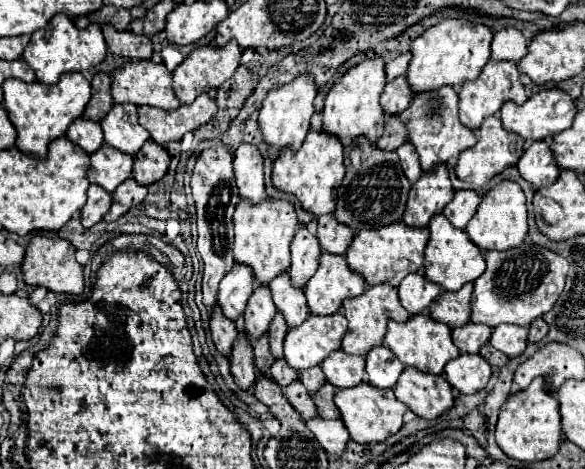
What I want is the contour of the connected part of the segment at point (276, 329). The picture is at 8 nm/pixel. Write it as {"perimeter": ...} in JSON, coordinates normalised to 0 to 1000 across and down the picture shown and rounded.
{"perimeter":[[[472,667],[472,676],[462,689],[462,706],[458,706],[458,714],[462,714],[462,748],[465,748],[468,761],[485,761],[482,757],[482,727],[485,727],[489,710],[492,710],[489,680],[485,680],[482,667]]]}

